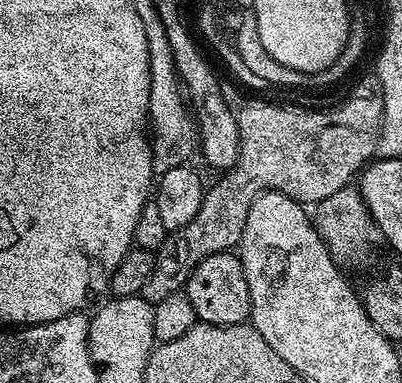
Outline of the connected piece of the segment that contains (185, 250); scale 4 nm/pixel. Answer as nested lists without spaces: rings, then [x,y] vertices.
[[[369,75],[366,81],[357,85],[357,94],[333,105],[324,113],[321,109],[304,109],[301,105],[268,105],[265,101],[257,101],[254,105],[245,105],[236,110],[237,126],[241,136],[239,159],[233,168],[226,169],[214,185],[210,184],[205,191],[205,198],[199,212],[187,227],[179,227],[179,231],[170,233],[163,247],[156,250],[155,267],[151,267],[151,276],[143,283],[140,296],[150,303],[167,299],[167,295],[184,290],[191,271],[216,253],[228,253],[236,250],[241,244],[241,236],[247,223],[247,215],[251,211],[251,203],[255,203],[258,195],[266,191],[282,193],[302,203],[320,203],[327,200],[335,191],[346,188],[349,181],[358,176],[361,170],[374,160],[381,143],[381,124],[385,118],[385,104],[381,98],[381,84],[376,76]]]

